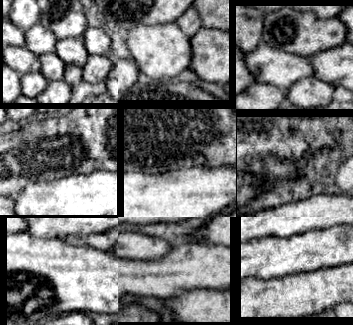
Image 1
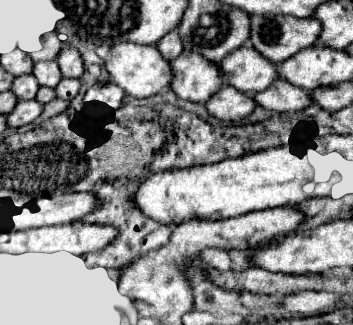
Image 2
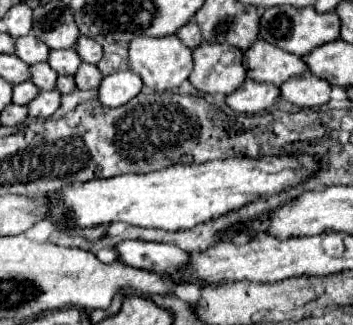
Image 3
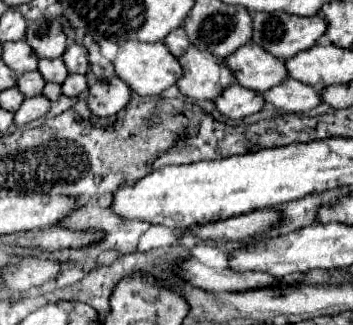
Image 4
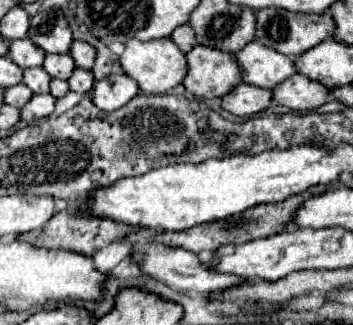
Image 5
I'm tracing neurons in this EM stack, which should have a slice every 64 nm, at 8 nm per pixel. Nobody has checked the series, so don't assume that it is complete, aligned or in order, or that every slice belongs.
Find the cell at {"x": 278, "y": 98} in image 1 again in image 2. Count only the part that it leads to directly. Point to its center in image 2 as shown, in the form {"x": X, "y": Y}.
{"x": 227, "y": 104}

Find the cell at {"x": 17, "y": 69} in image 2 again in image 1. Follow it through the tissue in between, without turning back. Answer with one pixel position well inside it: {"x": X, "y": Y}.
{"x": 40, "y": 40}

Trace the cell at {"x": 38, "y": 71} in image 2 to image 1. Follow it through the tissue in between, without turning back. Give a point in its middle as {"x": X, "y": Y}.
{"x": 72, "y": 50}

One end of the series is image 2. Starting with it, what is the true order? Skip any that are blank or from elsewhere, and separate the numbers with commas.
2, 4, 5, 3, 1

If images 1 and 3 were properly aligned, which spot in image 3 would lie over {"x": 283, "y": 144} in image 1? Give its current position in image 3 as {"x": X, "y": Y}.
{"x": 281, "y": 136}

